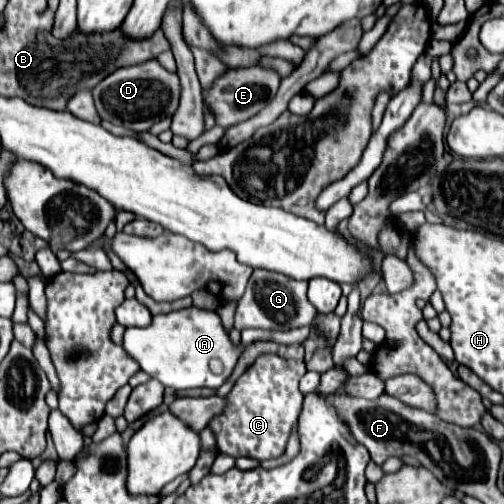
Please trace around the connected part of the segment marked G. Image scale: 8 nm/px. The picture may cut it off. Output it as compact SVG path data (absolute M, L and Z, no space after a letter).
M254 270L246 294L240 298L236 306L234 326L236 330L244 328L260 328L260 330L292 330L300 326L310 326L318 314L318 310L306 298L308 282L300 282L270 270Z

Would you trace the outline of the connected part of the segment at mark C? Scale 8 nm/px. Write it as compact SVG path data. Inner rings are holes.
M274 354L258 356L256 362L236 380L232 392L226 396L230 398L230 410L210 422L210 428L216 434L218 450L234 458L246 456L260 462L278 458L284 452L302 410L304 394L298 390L298 382L304 374L304 362L284 360Z

